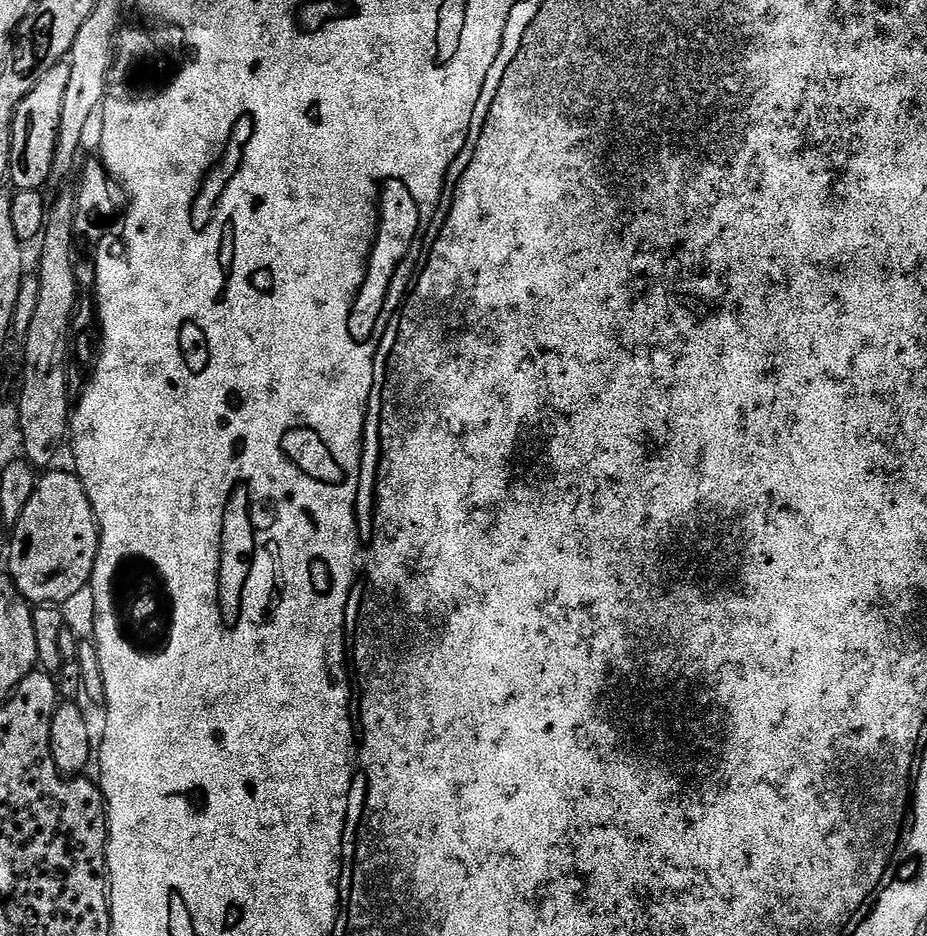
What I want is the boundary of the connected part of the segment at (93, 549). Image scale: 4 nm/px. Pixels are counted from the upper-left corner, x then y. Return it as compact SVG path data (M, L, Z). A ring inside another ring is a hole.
M48 470L36 481L36 488L26 502L26 508L16 524L11 525L12 541L8 544L7 575L11 576L16 589L24 595L24 599L33 605L59 605L59 600L68 600L80 591L89 587L96 555L100 549L100 539L96 529L96 515L88 501L81 477L68 472L52 472Z

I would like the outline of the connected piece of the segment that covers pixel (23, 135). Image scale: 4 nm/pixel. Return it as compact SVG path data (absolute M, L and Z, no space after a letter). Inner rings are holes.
M61 62L50 66L38 82L18 102L16 113L12 119L12 137L10 138L10 166L8 180L16 190L41 191L52 177L52 159L58 142L58 126L62 122L62 94L66 94L66 86L70 82L70 66Z

